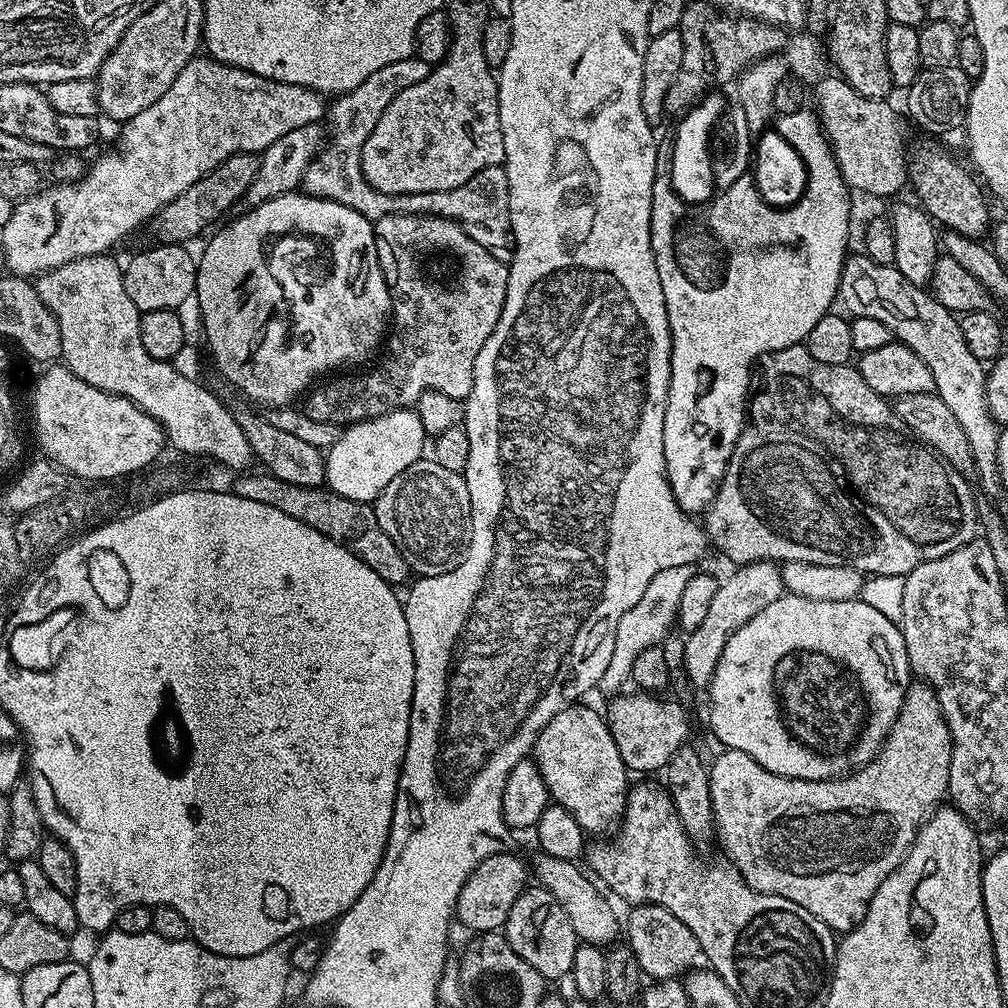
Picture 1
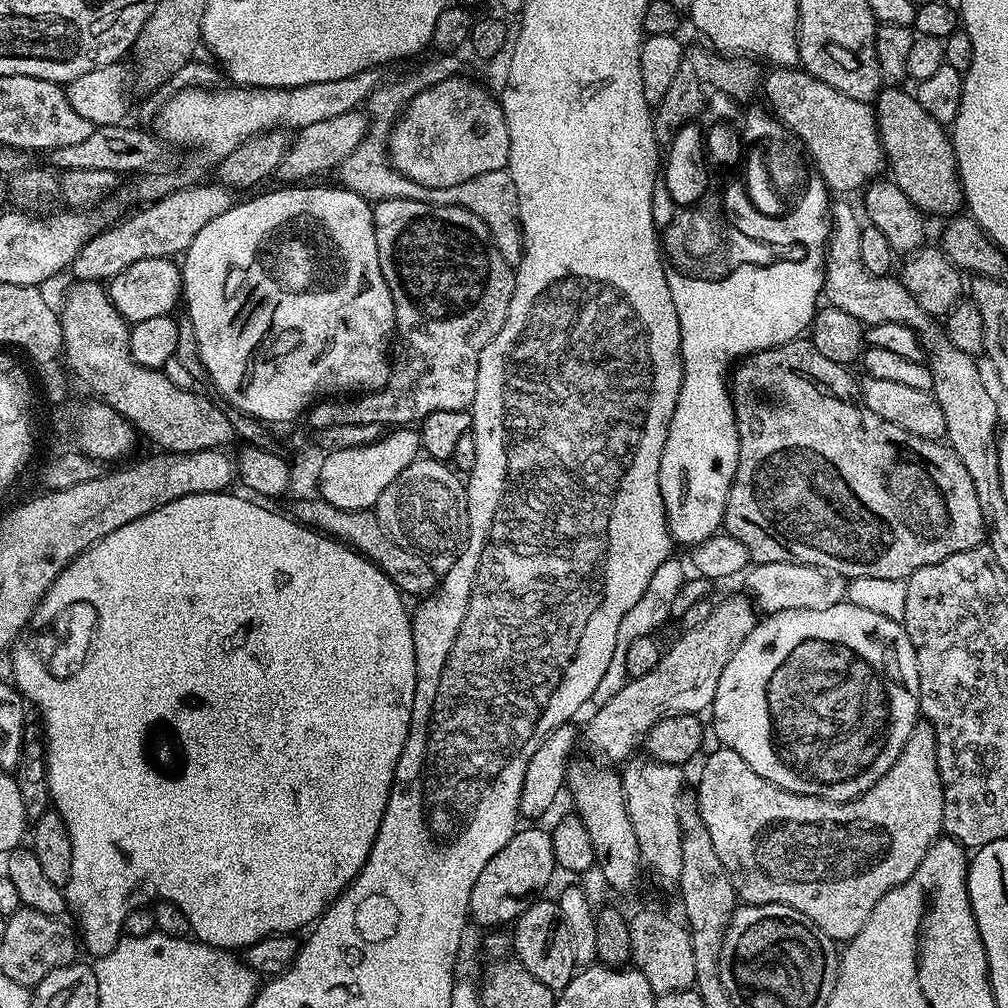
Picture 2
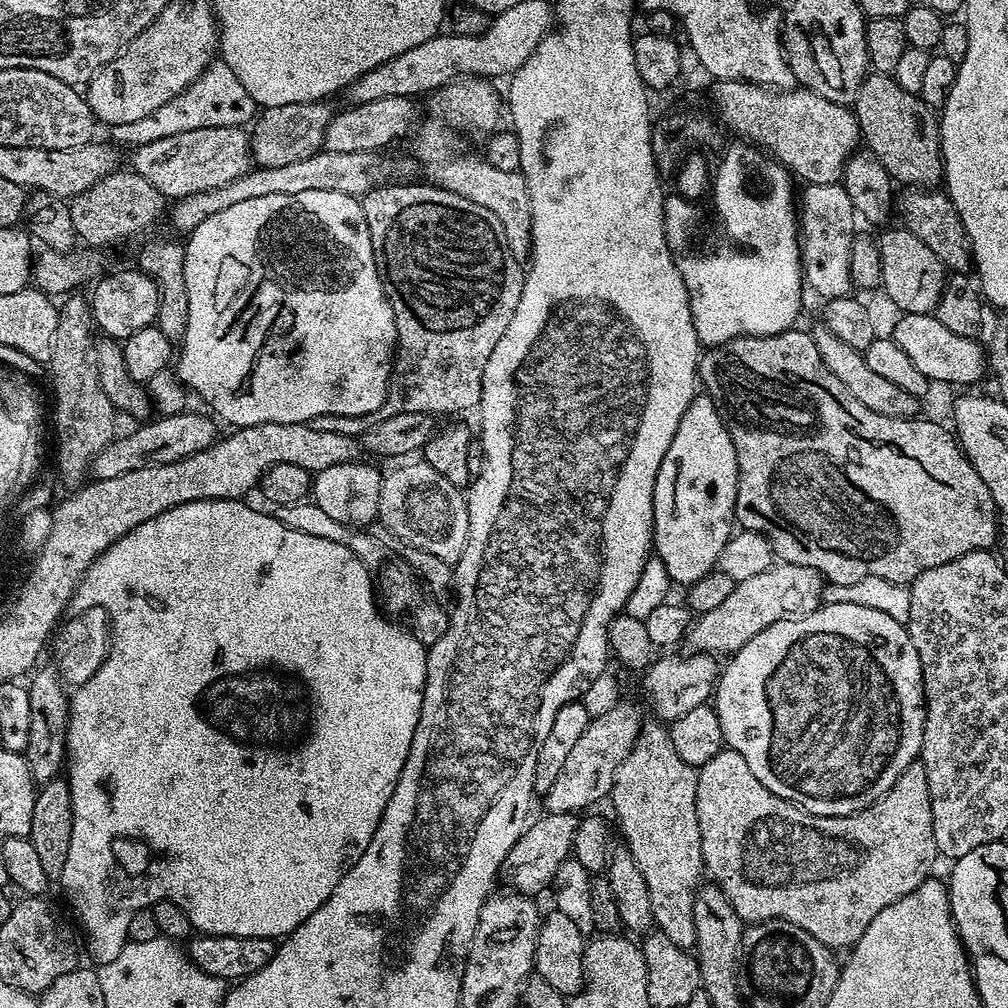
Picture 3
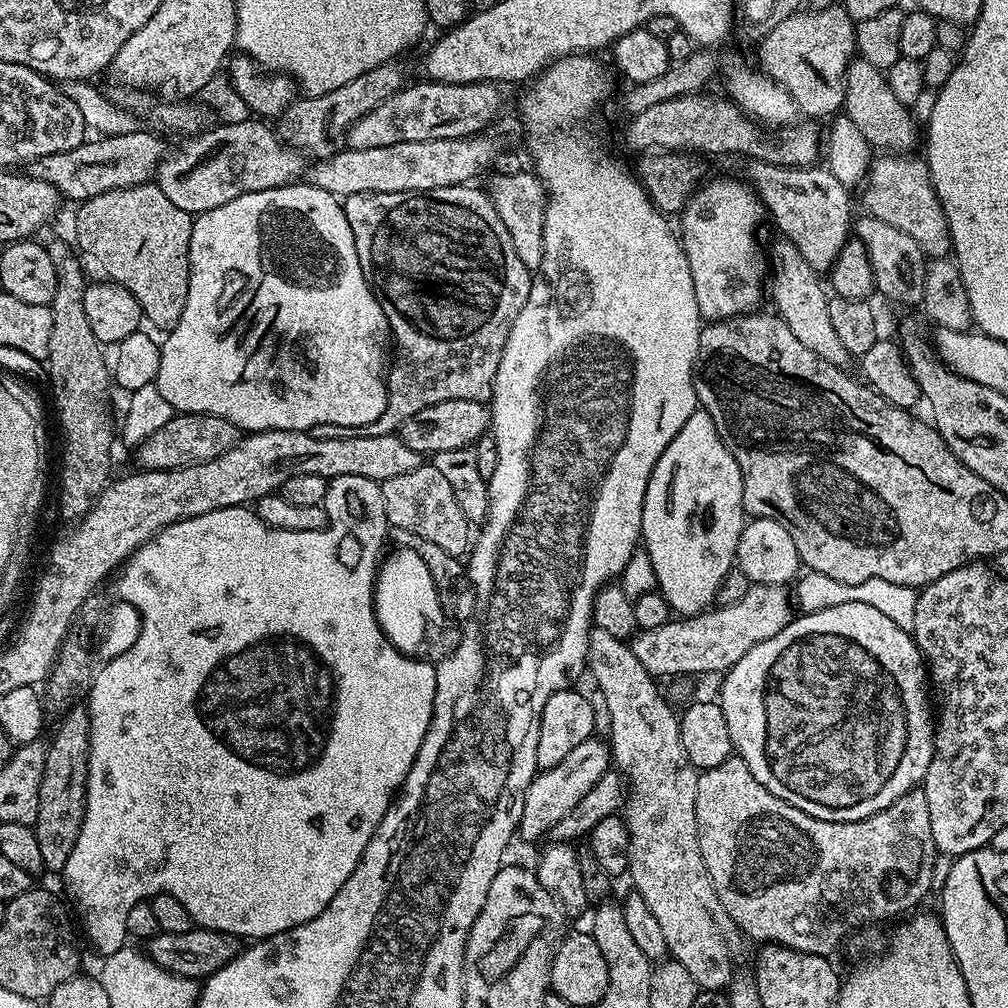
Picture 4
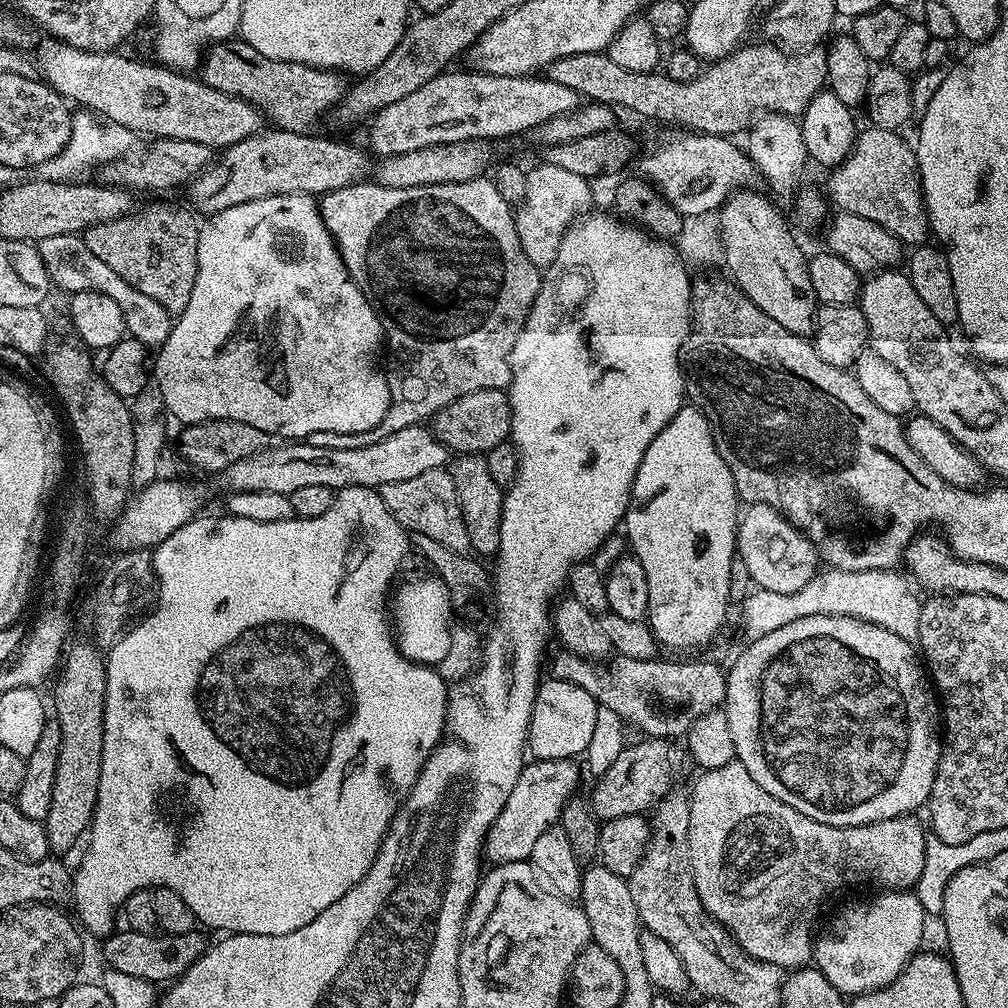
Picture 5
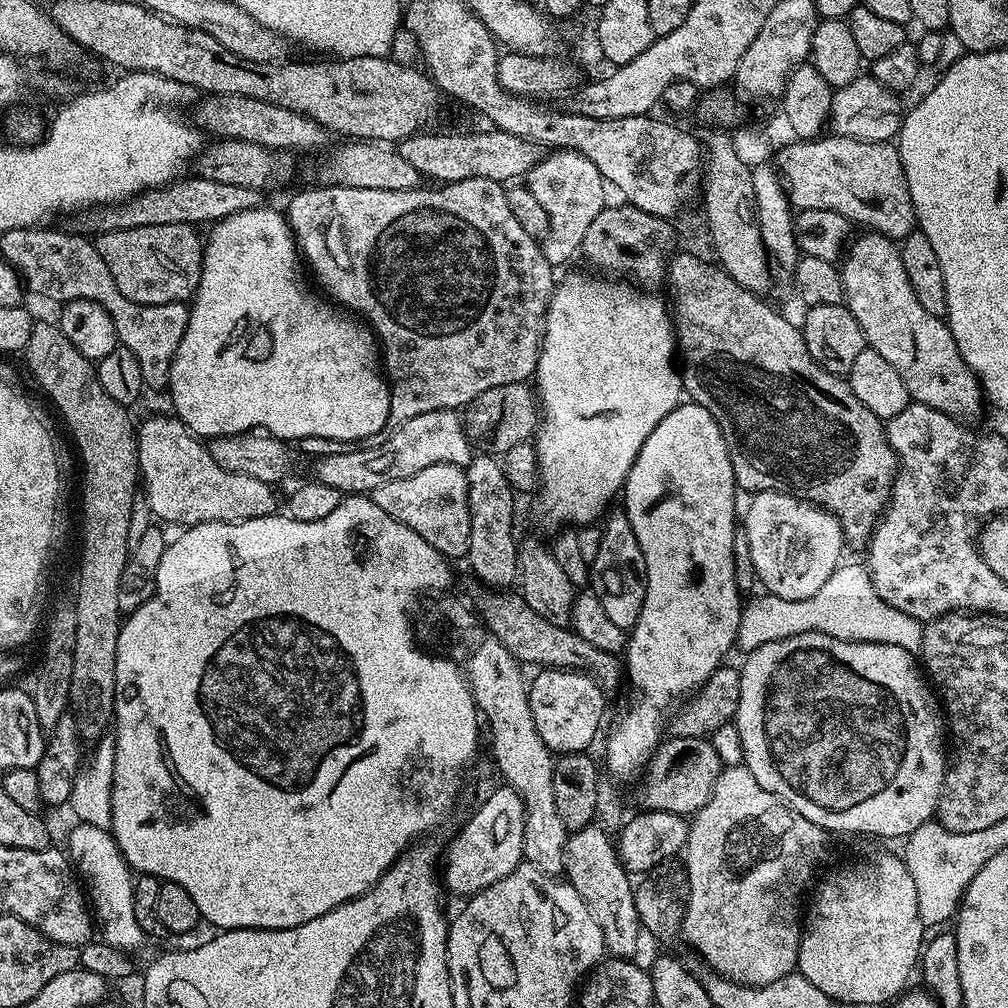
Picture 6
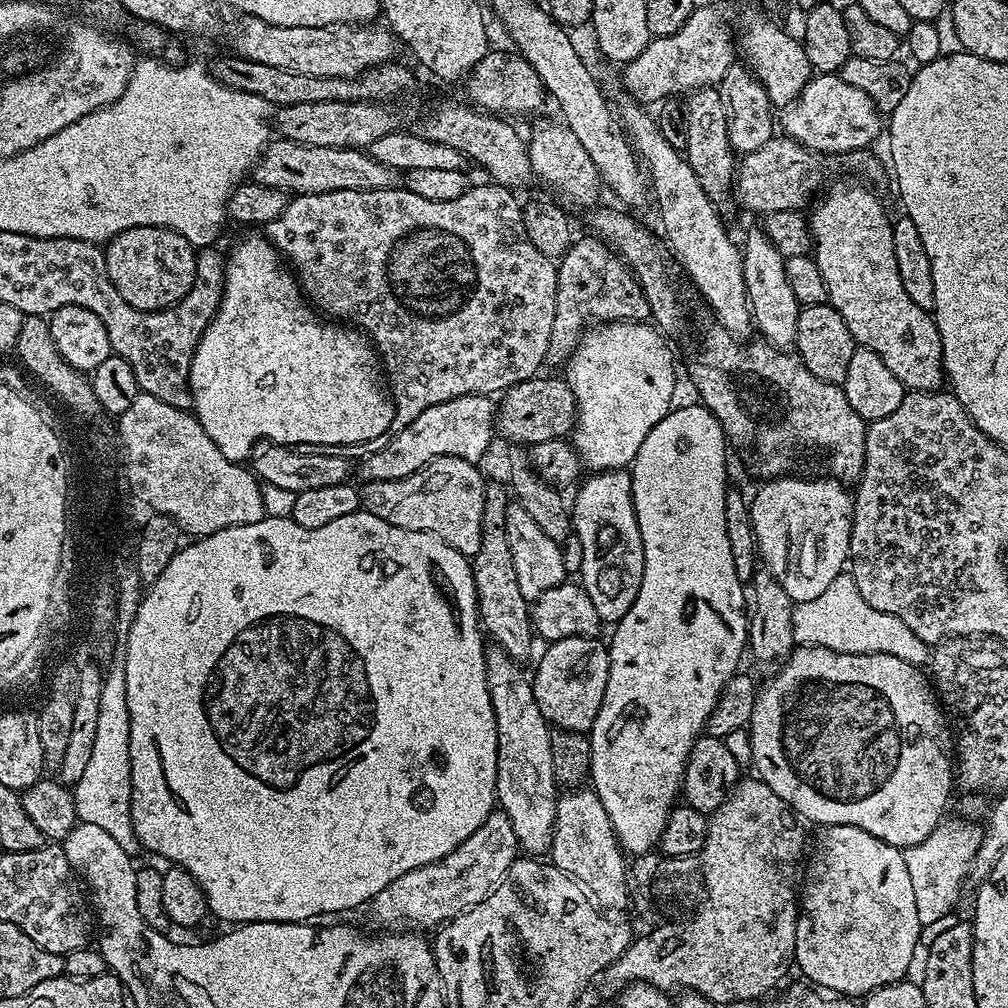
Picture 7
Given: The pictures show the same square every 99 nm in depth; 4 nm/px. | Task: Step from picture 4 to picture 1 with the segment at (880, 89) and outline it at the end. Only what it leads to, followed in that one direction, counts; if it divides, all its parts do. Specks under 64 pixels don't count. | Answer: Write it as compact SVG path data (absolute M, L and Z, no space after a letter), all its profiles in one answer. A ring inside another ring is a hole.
M924 142L911 149L909 183L918 196L916 198L921 208L937 225L964 237L981 239L982 234L989 231L992 222L987 195L979 179L965 168L936 143Z

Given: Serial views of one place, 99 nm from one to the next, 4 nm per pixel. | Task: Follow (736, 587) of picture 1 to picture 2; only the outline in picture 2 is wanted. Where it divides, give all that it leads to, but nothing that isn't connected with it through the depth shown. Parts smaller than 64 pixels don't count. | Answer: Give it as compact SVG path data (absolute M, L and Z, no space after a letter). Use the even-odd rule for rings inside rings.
M747 595L732 596L724 600L716 609L708 612L702 626L681 631L676 644L667 645L661 655L658 666L642 678L631 678L628 683L610 698L610 702L595 709L588 729L583 729L582 736L600 756L608 760L624 762L633 755L636 747L641 747L648 731L659 720L668 716L694 716L709 711L718 690L718 678L726 670L726 662L734 658L734 650L746 642L750 630L754 630L758 619L757 609Z

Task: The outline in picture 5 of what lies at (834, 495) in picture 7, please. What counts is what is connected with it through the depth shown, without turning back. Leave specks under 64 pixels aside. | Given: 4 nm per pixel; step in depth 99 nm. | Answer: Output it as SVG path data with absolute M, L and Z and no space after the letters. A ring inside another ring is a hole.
M754 504L747 511L738 520L736 551L738 559L746 562L753 585L757 589L774 590L774 594L794 594L794 590L802 590L818 571L815 546L782 513L770 506Z

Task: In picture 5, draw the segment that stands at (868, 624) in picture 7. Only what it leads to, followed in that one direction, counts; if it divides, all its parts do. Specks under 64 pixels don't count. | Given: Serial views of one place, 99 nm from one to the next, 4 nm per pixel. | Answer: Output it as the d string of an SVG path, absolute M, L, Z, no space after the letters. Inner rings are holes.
M828 568L817 571L816 576L810 578L810 582L802 586L802 590L794 590L794 594L774 594L774 590L765 588L753 590L748 593L739 609L745 641L751 642L766 634L774 634L778 626L790 626L790 622L798 622L798 618L849 616L882 626L890 630L890 634L898 634L898 638L903 640L916 642L922 600L912 593L913 585L907 579L904 581L898 573L899 571L886 568L882 570Z

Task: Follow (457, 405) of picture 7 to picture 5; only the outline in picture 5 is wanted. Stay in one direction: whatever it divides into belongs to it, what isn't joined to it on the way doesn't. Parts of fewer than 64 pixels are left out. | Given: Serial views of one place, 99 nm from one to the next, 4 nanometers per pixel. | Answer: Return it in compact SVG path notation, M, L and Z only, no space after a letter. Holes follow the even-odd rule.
M411 424L406 426L406 430L398 430L394 434L390 434L390 438L382 438L382 442L370 442L369 444L363 442L357 442L353 448L331 448L328 444L316 444L320 442L280 442L275 446L269 446L262 449L258 453L252 453L249 457L242 458L241 461L234 462L226 471L222 474L222 480L228 487L229 493L235 492L250 492L250 491L273 491L275 494L282 494L289 496L294 490L298 490L302 486L330 486L334 490L341 490L344 487L362 486L370 487L373 490L379 490L383 484L389 484L390 482L406 482L406 478L414 478L417 474L426 474L426 470L438 470L444 468L450 460L450 450L438 439L437 436L432 432L431 427L425 426L424 424Z

